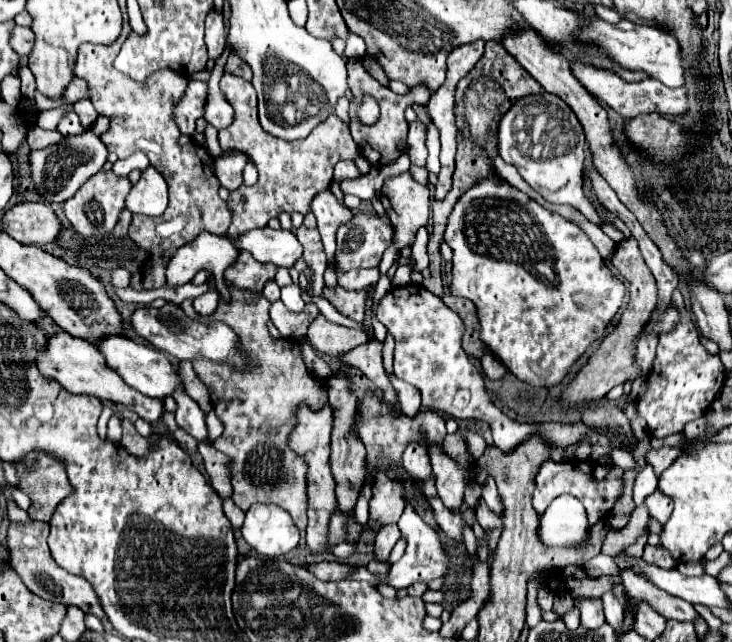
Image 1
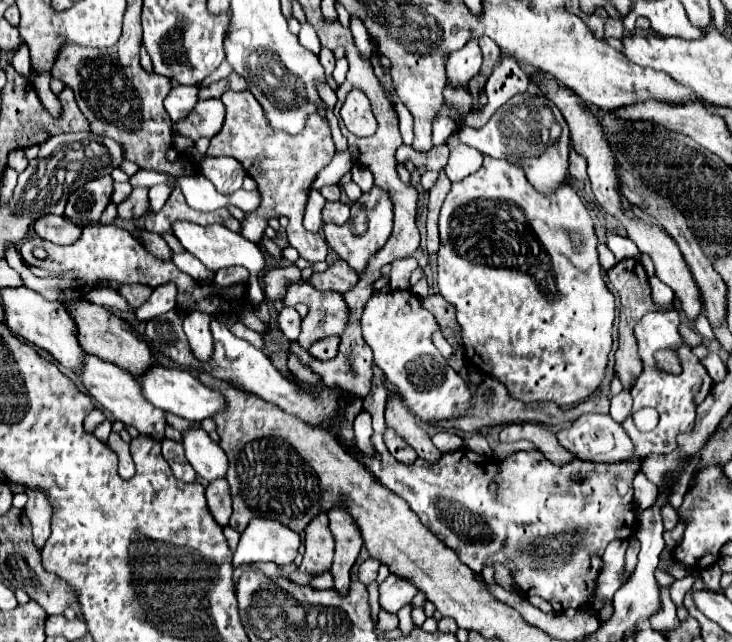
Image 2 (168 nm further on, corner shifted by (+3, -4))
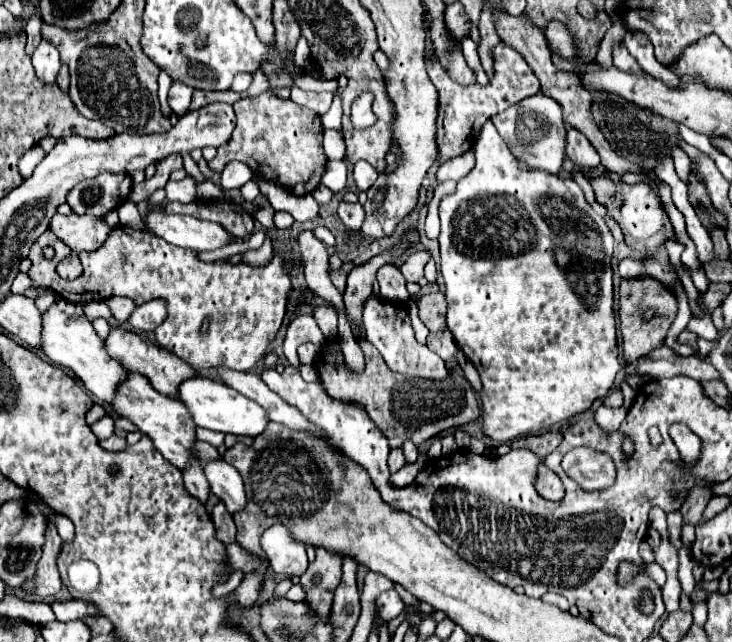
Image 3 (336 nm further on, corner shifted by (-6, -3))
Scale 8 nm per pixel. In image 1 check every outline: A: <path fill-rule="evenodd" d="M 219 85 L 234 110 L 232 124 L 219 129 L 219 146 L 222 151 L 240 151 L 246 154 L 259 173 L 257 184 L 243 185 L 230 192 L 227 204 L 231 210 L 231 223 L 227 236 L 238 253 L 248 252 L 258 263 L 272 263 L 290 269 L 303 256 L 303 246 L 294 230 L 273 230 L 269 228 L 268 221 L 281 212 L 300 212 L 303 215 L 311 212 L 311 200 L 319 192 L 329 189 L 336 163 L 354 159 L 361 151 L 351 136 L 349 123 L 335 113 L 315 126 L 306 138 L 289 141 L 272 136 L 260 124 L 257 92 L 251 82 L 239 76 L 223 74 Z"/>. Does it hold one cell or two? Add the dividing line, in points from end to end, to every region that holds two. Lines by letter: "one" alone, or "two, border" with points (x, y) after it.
A: two, border (267, 225), (244, 231), (231, 240)

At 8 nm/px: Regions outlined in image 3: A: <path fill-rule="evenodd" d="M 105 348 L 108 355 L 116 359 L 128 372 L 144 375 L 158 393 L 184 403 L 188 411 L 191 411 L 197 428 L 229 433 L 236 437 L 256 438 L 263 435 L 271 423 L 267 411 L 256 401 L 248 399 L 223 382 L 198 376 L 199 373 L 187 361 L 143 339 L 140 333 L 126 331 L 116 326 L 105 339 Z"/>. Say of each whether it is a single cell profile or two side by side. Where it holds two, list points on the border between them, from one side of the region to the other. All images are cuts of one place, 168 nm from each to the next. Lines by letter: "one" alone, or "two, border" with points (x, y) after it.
A: two, border (197, 376), (185, 379), (179, 385), (179, 399)

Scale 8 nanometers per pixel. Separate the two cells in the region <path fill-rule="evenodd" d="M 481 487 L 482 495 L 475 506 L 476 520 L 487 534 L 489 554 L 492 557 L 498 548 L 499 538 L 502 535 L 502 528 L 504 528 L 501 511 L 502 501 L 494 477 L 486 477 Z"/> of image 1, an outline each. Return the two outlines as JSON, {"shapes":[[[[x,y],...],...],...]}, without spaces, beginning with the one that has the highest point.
{"shapes":[[[[486,477],[486,480],[483,482],[481,486],[481,496],[482,500],[486,502],[487,506],[495,512],[498,517],[502,516],[502,501],[501,497],[499,497],[499,492],[497,489],[497,484],[494,481],[494,477]]],[[[479,497],[476,508],[476,520],[479,522],[485,533],[487,534],[487,543],[489,554],[492,555],[496,552],[498,548],[498,542],[500,541],[500,536],[502,535],[502,516],[498,517],[495,512],[493,512],[486,502],[482,500],[482,497]]]]}

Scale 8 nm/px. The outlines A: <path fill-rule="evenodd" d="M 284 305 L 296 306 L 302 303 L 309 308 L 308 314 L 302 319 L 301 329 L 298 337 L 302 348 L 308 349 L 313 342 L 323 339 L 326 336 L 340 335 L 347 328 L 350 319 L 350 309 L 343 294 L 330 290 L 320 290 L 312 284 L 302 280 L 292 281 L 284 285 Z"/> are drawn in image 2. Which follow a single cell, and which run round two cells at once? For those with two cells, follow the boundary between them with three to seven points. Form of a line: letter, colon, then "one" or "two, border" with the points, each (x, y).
A: one

